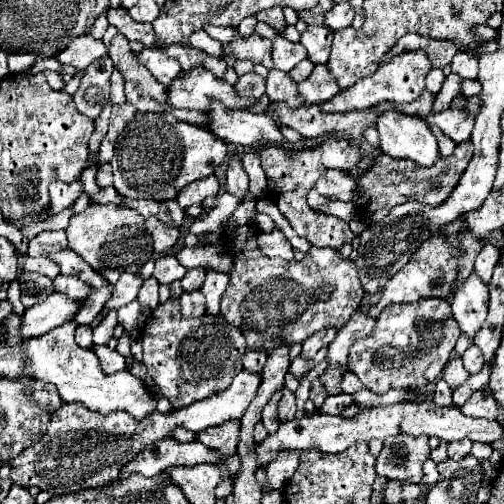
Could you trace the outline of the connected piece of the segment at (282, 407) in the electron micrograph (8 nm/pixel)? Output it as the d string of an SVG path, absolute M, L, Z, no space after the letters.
M284 388L282 400L278 404L278 420L288 422L288 420L294 420L294 416L296 416L296 398L288 388Z

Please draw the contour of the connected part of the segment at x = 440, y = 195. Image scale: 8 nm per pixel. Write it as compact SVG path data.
M470 140L456 144L456 150L454 150L452 156L438 160L430 168L422 168L416 162L410 162L410 160L398 160L398 158L390 158L386 154L380 154L376 158L374 166L358 180L360 194L370 196L370 204L364 212L366 224L372 224L372 222L378 220L376 212L392 210L394 206L410 202L410 200L418 200L418 202L424 202L424 204L430 204L430 206L438 206L454 190L454 186L458 184L460 176L464 174L466 166L468 166L470 158L472 158L472 142Z

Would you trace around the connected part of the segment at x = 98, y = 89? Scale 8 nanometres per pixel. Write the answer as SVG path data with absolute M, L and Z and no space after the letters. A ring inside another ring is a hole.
M102 56L100 60L92 62L82 76L80 88L74 94L74 104L78 112L86 114L88 118L98 118L102 106L106 106L110 96L110 74L114 70L114 62L110 56Z

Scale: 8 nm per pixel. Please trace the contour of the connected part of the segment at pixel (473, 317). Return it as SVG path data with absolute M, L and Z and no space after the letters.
M474 272L464 282L464 286L454 294L452 300L454 318L460 324L460 330L466 332L470 338L476 336L476 330L486 320L488 300L490 300L488 284L482 282Z

